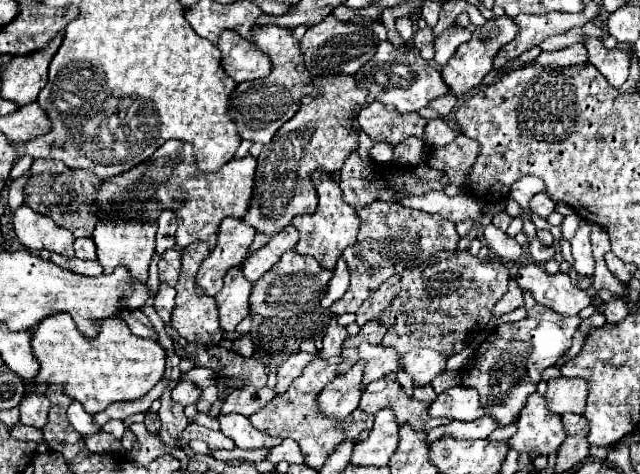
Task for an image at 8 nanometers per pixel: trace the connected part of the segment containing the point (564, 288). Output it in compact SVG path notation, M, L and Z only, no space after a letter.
M537 264L521 266L515 274L515 282L523 292L529 292L537 304L547 306L563 316L575 316L591 304L587 292L575 288L567 274L547 274Z

